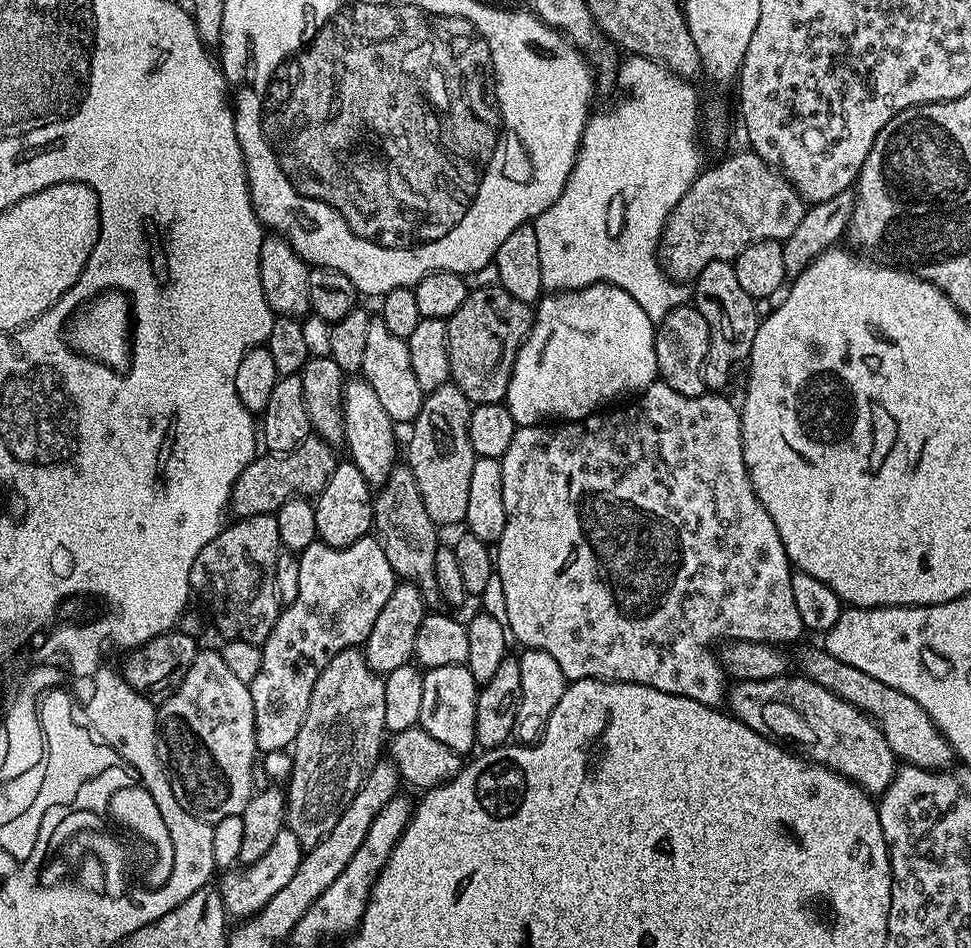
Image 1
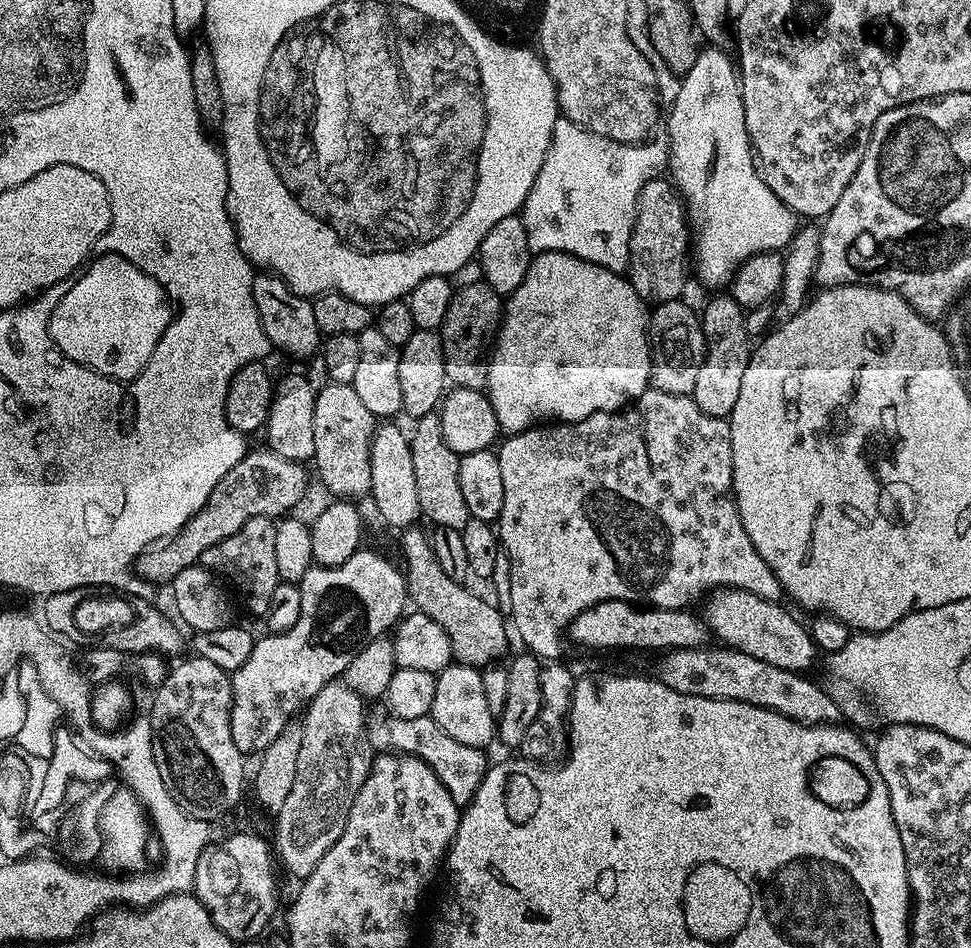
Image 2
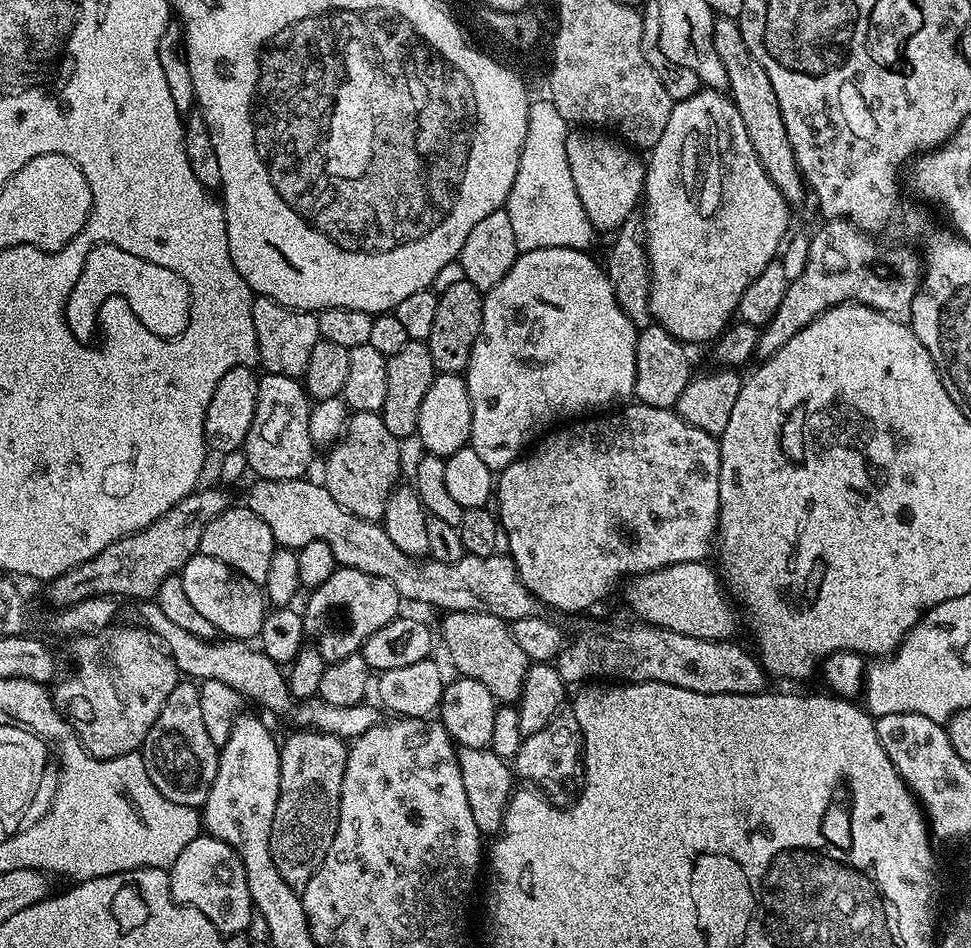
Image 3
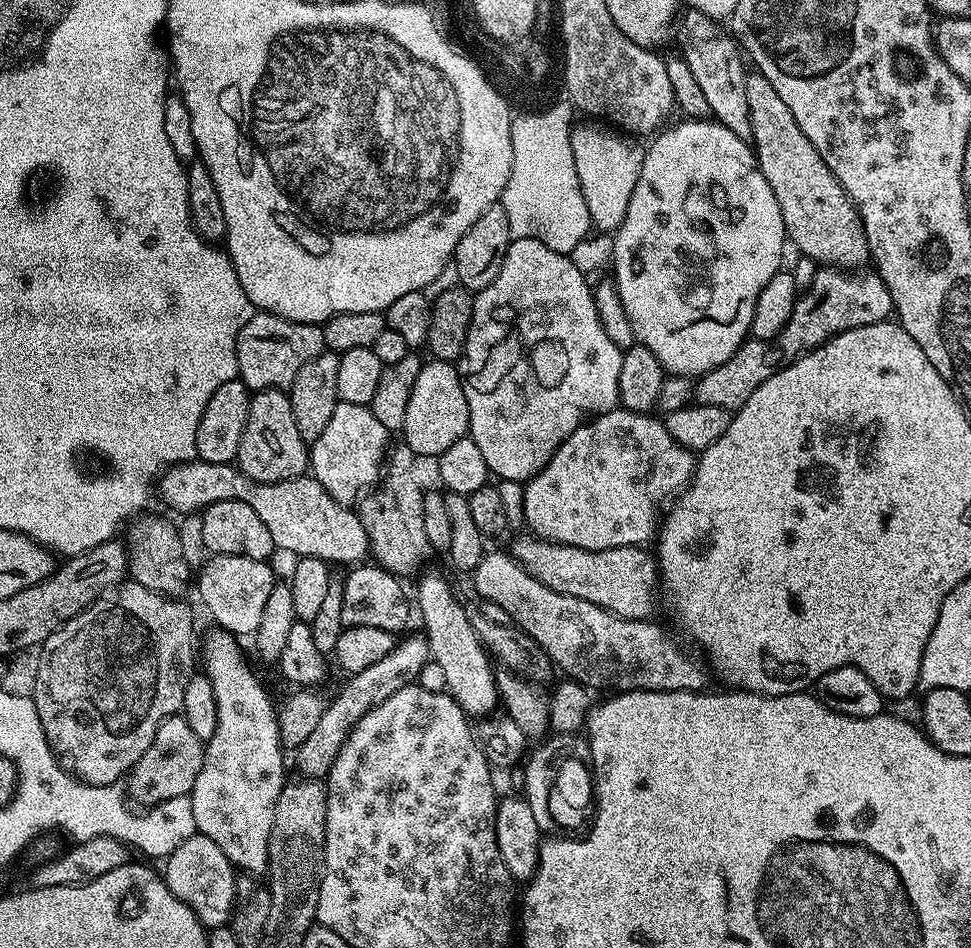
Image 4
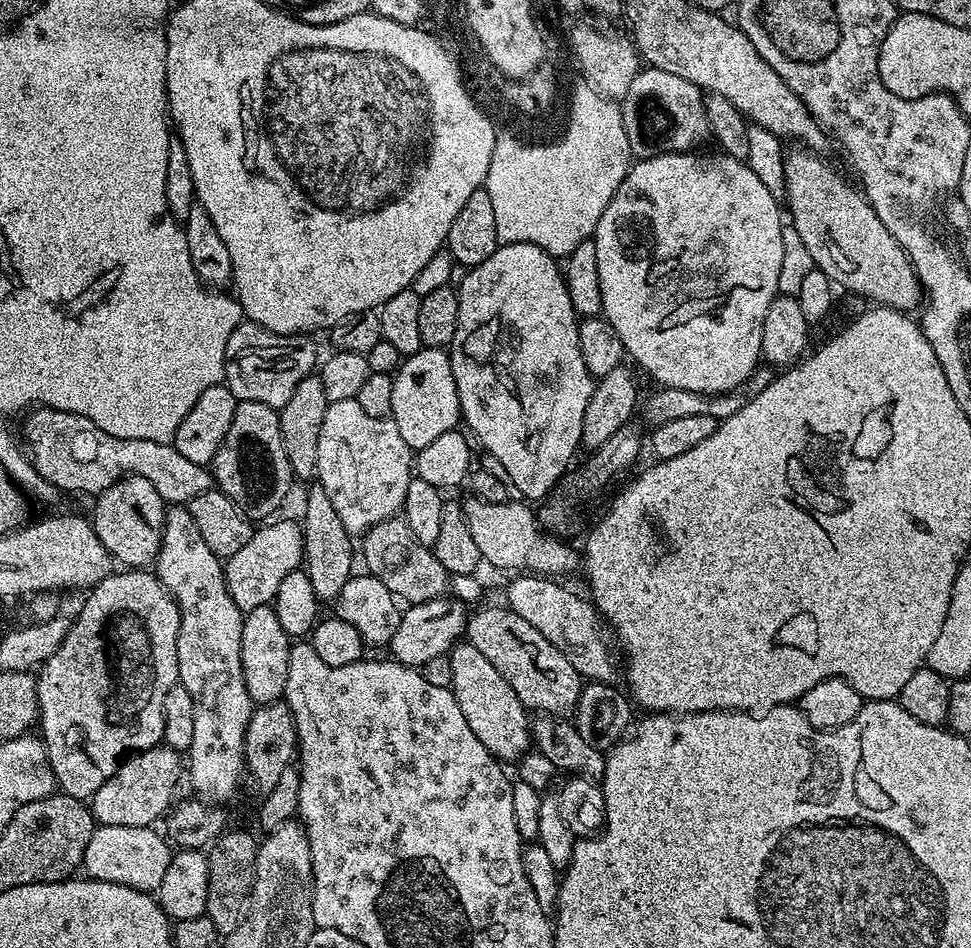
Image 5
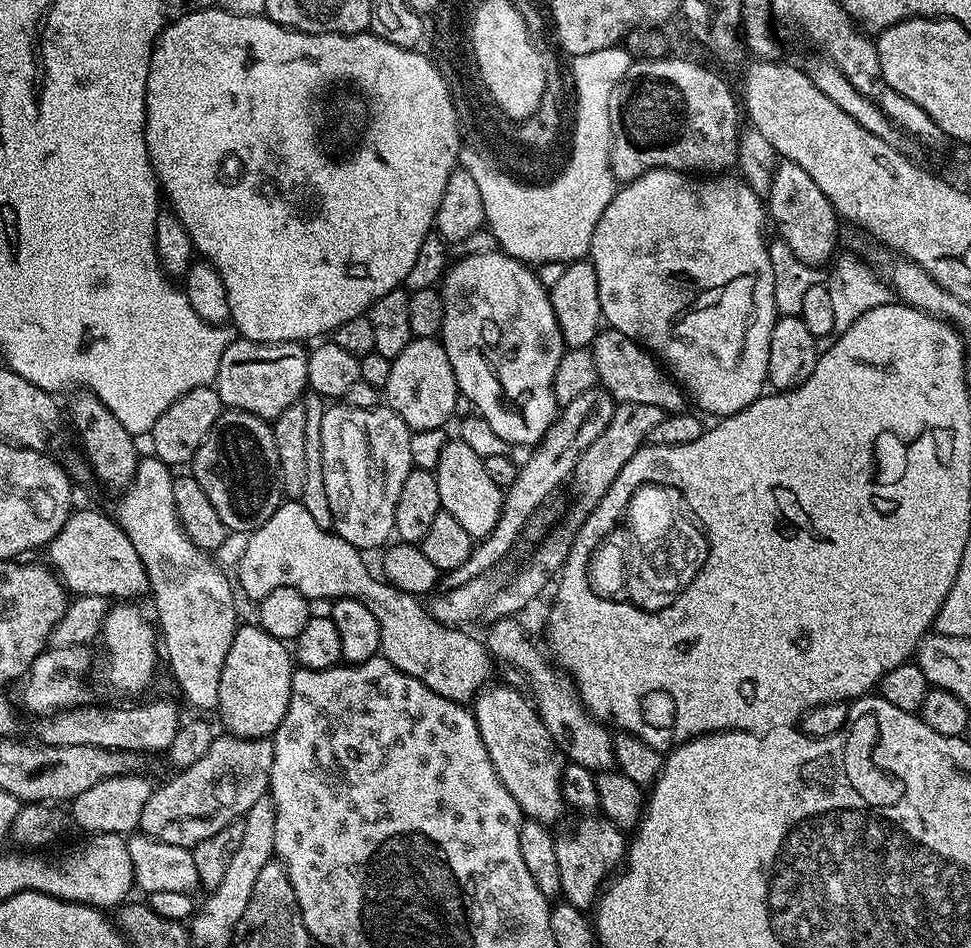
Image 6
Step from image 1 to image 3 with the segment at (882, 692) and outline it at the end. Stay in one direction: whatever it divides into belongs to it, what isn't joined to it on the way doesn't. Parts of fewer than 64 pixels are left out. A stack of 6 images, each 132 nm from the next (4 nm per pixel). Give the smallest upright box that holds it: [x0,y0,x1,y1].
[623,560,738,640]

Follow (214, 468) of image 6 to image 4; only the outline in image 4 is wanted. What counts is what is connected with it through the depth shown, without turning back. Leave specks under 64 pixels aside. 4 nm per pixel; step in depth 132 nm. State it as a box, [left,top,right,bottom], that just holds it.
[234,388,310,484]

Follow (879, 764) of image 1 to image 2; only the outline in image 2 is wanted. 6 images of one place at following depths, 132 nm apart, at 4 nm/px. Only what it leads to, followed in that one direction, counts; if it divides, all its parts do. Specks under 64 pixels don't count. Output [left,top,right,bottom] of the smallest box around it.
[658,646,841,724]

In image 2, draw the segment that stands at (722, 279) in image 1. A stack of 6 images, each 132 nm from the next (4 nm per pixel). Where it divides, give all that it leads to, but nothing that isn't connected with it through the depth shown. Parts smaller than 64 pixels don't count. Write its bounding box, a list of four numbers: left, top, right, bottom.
[691,294,750,417]

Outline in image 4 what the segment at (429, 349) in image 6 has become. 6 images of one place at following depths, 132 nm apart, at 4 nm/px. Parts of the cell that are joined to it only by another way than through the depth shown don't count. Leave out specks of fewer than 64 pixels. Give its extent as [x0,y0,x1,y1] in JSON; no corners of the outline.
[402,358,469,458]

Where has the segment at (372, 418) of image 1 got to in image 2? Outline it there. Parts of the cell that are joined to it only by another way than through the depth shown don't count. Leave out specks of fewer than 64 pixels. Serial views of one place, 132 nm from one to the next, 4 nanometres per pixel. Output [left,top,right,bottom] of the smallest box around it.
[370,422,421,530]

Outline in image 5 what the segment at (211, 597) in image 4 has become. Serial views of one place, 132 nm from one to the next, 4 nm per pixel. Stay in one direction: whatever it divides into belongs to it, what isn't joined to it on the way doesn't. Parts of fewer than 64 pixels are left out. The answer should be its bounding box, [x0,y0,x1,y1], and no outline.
[224,520,304,613]

